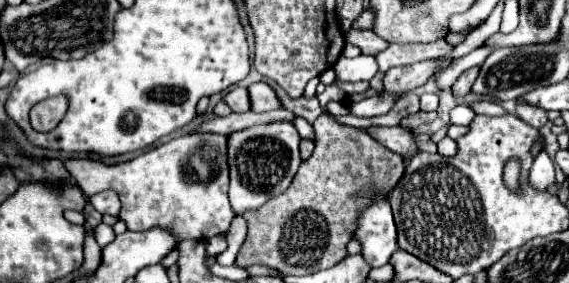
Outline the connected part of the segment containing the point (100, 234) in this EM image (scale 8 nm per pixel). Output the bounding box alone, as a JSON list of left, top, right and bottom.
[95,223,115,247]

